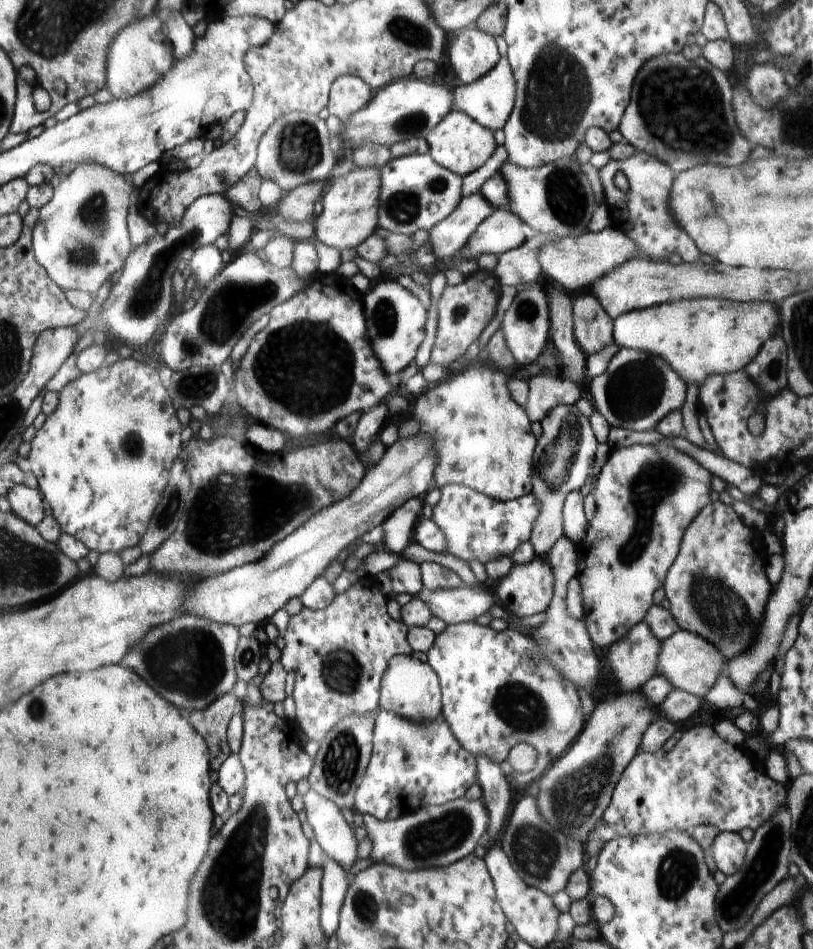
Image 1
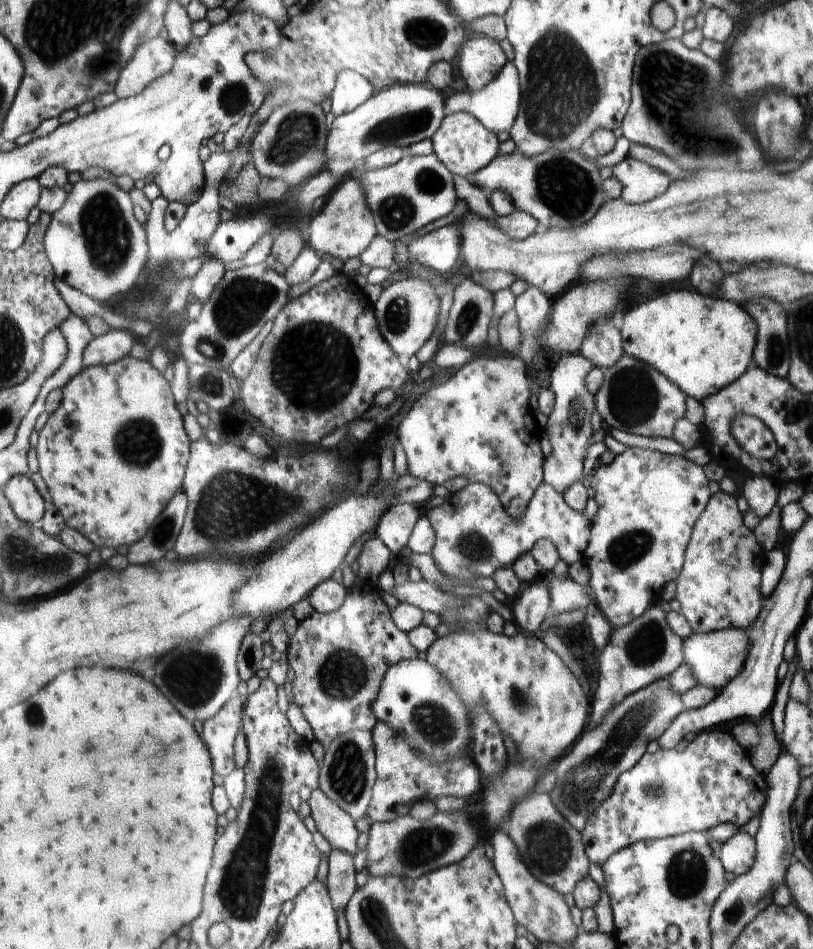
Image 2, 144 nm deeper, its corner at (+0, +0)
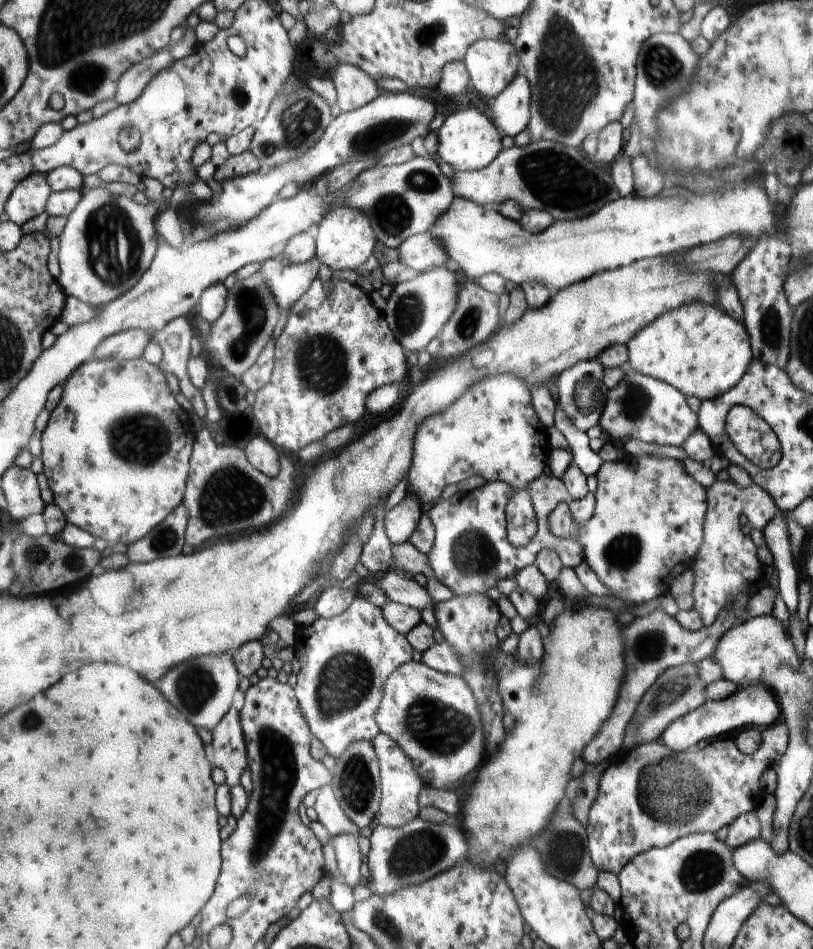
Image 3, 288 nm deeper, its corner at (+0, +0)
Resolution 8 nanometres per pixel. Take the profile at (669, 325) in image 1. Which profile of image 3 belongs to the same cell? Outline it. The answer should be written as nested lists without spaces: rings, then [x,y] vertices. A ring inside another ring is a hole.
[[[701,302],[669,312],[669,316],[661,316],[661,320],[645,328],[645,332],[637,332],[637,340],[625,348],[627,362],[633,370],[661,380],[685,394],[685,398],[693,396],[699,402],[725,396],[725,392],[737,388],[753,360],[743,326],[733,322],[733,318],[729,318],[723,310]]]

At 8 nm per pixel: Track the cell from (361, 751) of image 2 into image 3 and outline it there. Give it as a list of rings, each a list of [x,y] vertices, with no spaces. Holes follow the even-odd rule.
[[[361,740],[351,744],[343,756],[335,758],[335,768],[333,772],[333,782],[331,788],[343,808],[343,812],[353,820],[353,824],[363,830],[377,820],[377,812],[381,808],[383,800],[383,782],[381,782],[381,762],[377,758],[377,750],[373,748],[373,742]]]

